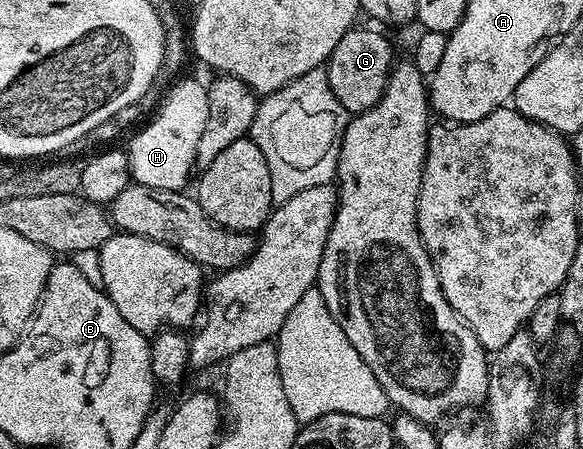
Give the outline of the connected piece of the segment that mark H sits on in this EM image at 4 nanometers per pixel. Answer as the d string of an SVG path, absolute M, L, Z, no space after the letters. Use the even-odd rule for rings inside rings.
M176 79L166 89L157 111L146 121L148 124L144 123L138 129L140 132L132 138L131 145L126 145L125 151L131 167L131 178L136 184L170 192L178 192L188 187L186 185L187 175L190 174L191 168L196 167L197 144L201 142L201 134L205 130L205 122L209 118L209 102L207 101L207 84L204 81L183 79Z

